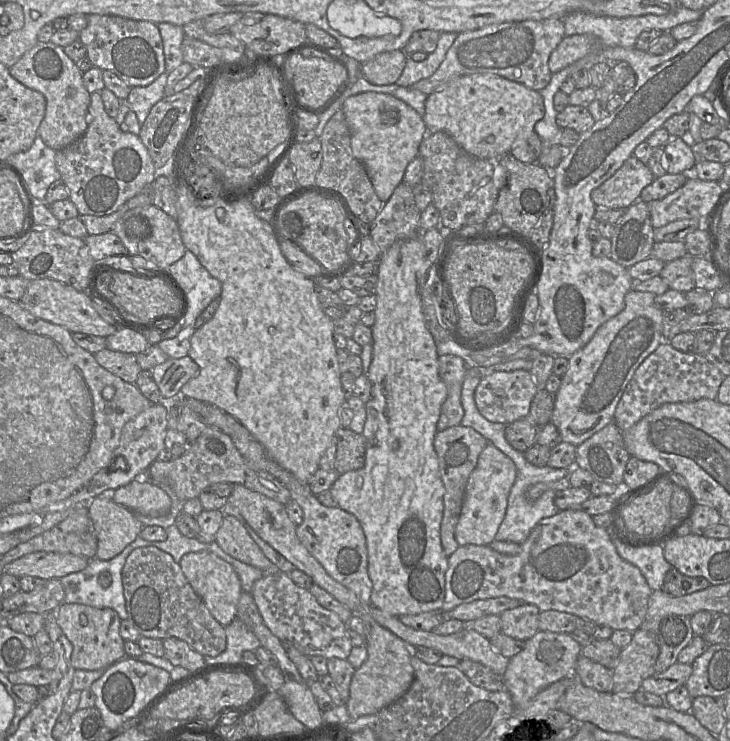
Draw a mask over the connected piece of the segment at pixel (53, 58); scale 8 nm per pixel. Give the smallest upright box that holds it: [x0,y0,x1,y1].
[9,42,91,150]

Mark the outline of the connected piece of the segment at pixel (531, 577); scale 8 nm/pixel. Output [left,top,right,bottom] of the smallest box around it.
[441,508,652,632]

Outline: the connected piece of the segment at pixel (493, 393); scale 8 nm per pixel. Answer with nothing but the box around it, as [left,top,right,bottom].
[474,371,538,425]

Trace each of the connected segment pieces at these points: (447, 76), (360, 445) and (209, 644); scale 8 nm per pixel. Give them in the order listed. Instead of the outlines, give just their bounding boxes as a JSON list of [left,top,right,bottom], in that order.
[[411,18,564,96],[334,427,365,474],[122,546,226,657]]

